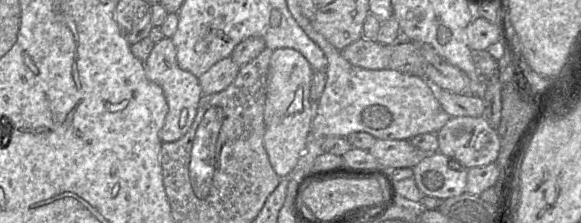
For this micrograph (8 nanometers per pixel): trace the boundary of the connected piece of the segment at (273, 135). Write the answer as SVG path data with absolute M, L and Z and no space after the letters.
M280 48L273 51L264 108L264 148L272 168L280 178L291 173L307 144L307 136L317 110L317 103L310 99L313 73L309 62L297 50Z

